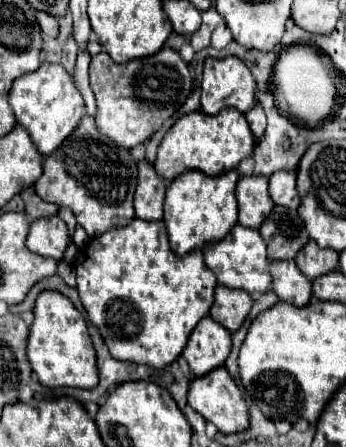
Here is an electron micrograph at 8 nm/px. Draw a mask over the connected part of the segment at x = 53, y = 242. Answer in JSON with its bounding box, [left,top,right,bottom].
[27,215,69,259]

